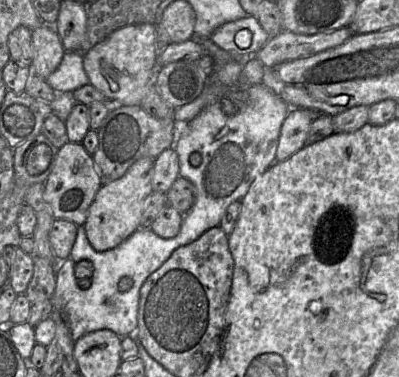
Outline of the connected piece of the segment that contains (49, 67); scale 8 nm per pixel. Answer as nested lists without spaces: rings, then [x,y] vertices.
[[[42,23],[32,30],[33,74],[46,80],[60,65],[66,50],[53,25]]]

